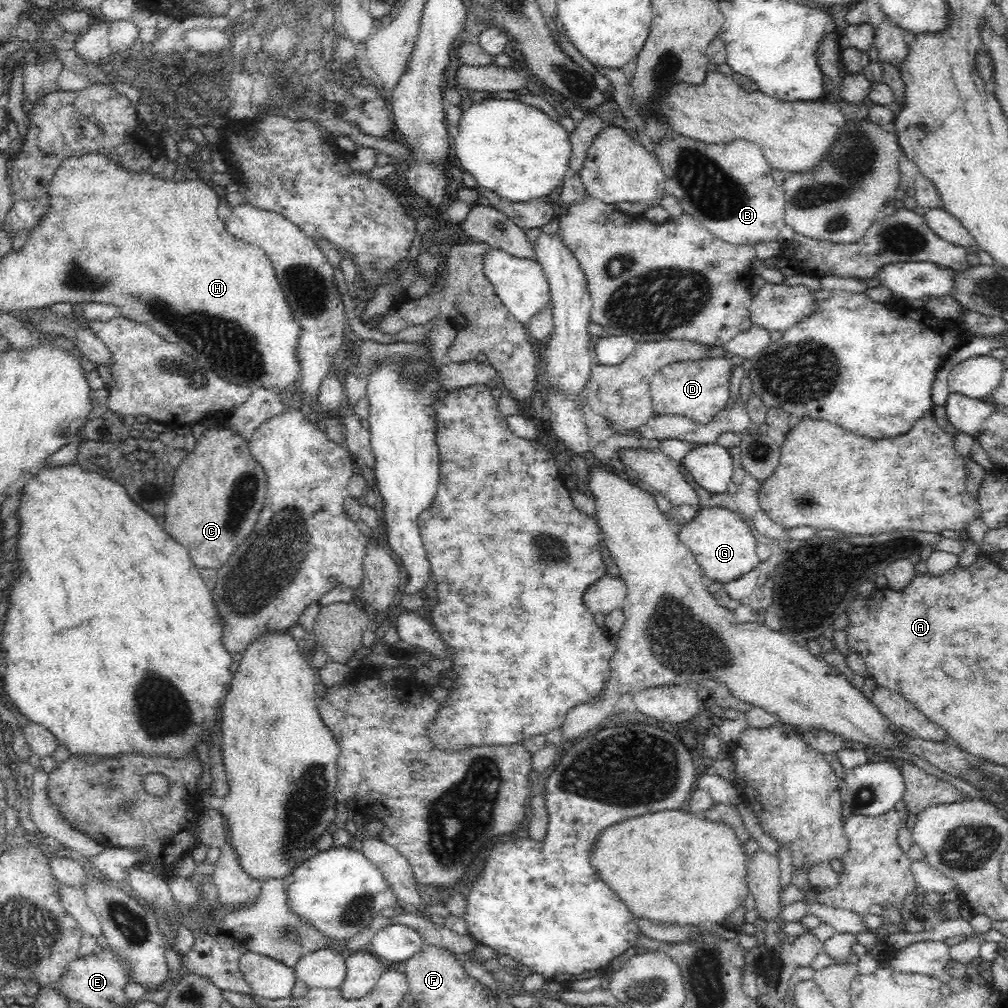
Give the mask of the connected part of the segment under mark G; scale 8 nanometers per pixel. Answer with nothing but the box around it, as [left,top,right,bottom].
[679,506,760,583]

